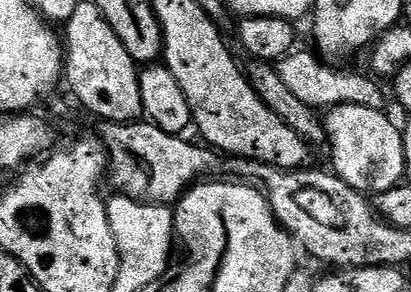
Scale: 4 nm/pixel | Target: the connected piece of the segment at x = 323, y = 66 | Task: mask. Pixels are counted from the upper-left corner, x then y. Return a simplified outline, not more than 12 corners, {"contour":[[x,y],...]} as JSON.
{"contour":[[297,48],[275,63],[302,104],[385,109],[383,85]]}

